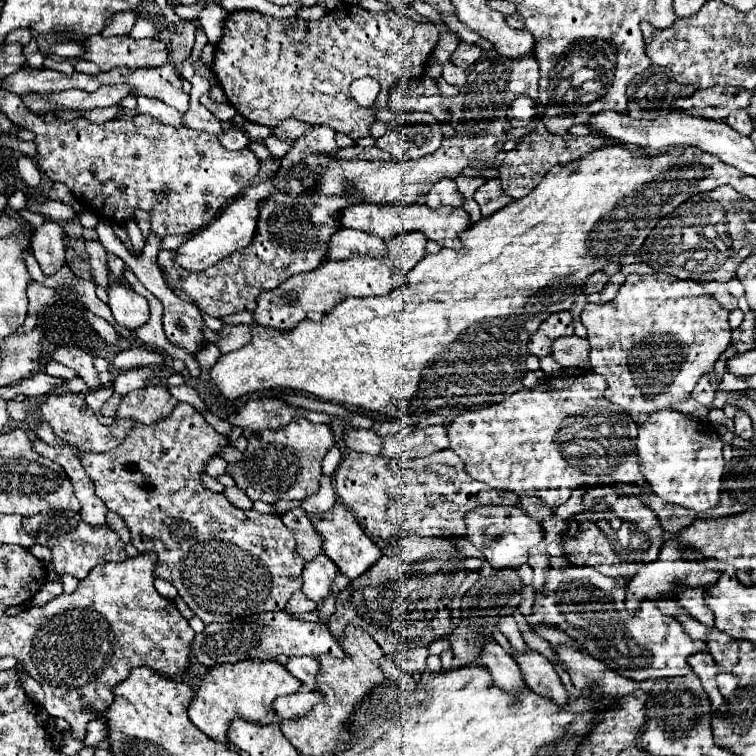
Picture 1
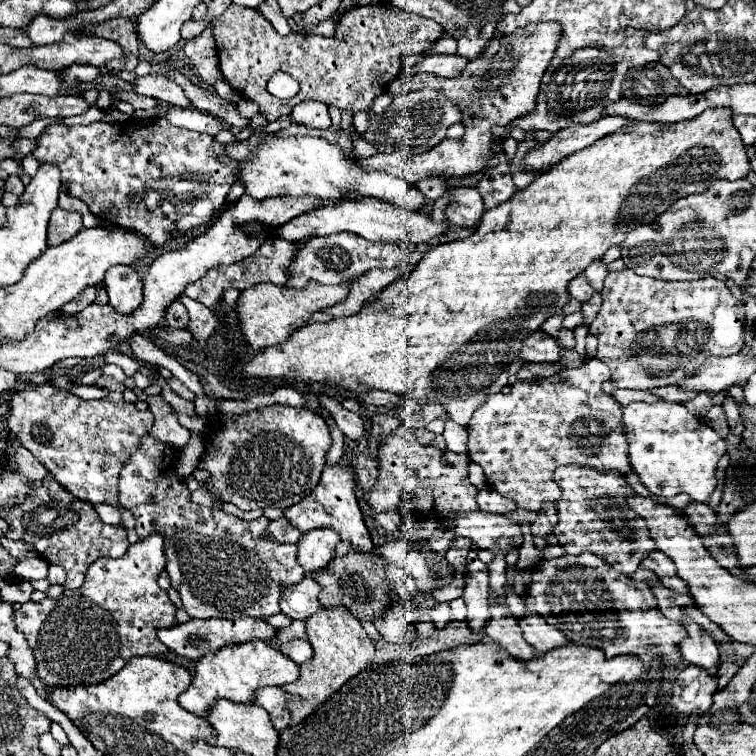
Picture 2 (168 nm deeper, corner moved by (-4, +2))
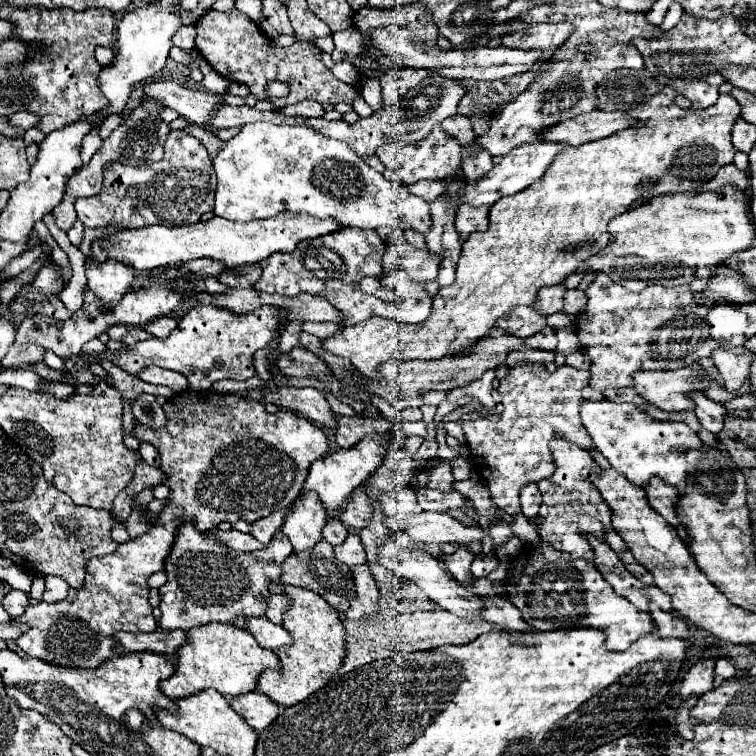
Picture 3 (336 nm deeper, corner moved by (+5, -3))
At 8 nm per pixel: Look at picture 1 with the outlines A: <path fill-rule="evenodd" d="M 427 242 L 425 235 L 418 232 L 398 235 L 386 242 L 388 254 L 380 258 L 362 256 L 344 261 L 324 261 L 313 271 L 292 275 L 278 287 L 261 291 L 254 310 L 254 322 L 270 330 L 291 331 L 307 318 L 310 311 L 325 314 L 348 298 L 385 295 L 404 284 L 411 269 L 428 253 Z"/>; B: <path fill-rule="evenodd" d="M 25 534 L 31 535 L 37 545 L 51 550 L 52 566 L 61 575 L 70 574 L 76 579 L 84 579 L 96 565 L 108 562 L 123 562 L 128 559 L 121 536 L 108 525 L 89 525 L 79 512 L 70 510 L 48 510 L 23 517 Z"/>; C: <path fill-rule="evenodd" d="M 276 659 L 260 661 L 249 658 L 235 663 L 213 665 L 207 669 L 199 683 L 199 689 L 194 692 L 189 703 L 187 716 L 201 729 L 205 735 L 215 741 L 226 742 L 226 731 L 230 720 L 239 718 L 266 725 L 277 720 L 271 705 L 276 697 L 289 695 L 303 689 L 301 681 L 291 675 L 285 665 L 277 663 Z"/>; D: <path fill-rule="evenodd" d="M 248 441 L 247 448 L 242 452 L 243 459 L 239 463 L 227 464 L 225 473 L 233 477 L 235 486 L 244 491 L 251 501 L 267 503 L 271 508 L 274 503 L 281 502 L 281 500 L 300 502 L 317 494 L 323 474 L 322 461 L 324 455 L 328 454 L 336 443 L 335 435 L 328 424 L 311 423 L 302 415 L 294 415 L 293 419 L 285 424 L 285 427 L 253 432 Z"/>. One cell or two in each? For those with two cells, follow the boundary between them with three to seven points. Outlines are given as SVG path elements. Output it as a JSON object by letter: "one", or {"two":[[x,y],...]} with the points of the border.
{"A":"one","B":"one","C":"one","D":"one"}

